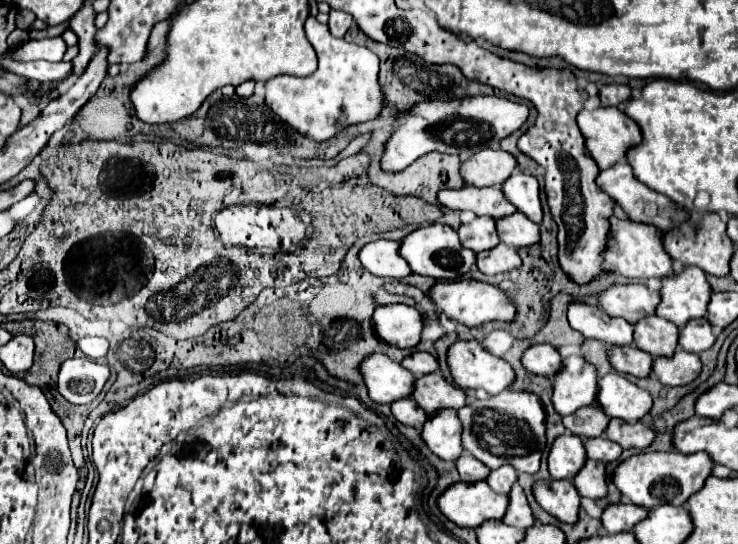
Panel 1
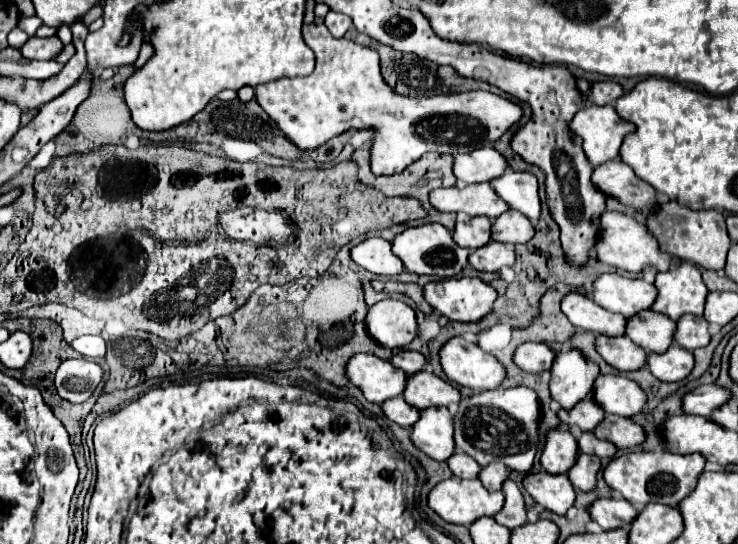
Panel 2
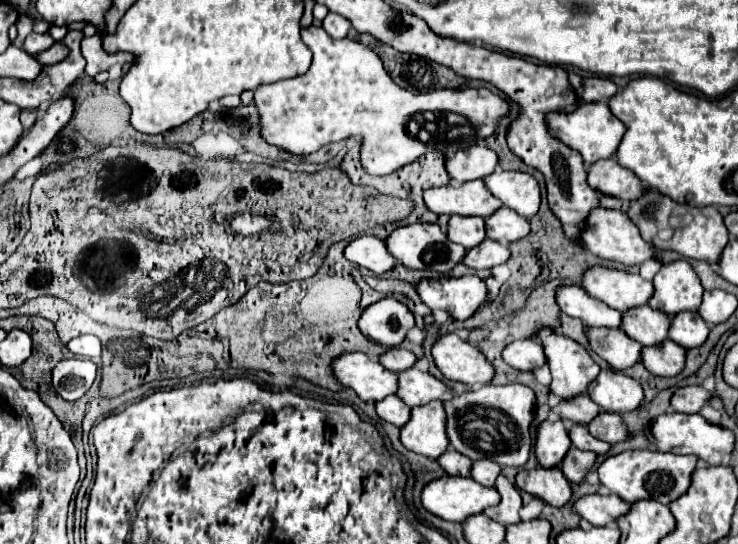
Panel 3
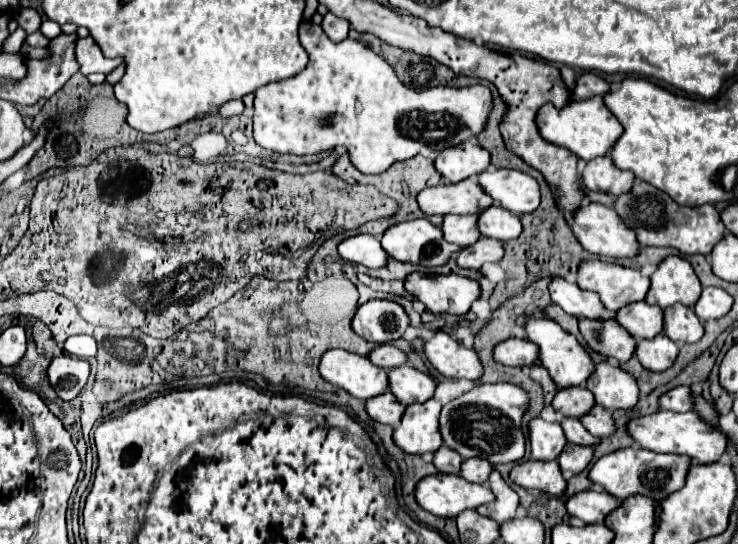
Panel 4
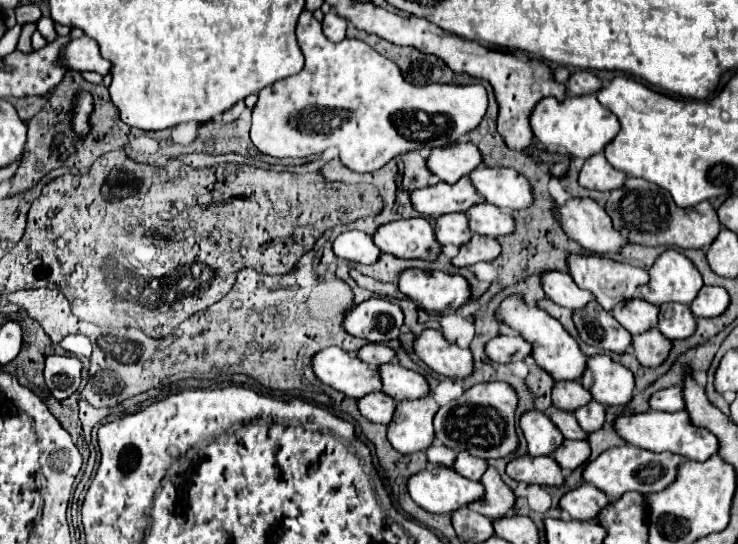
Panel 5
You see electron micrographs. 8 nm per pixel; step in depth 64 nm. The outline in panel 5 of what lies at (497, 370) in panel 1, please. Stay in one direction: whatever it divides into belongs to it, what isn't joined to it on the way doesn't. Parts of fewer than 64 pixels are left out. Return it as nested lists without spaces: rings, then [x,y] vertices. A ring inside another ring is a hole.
[[[424,330],[414,342],[416,354],[438,374],[448,378],[466,378],[474,372],[470,350],[448,342],[440,330]]]

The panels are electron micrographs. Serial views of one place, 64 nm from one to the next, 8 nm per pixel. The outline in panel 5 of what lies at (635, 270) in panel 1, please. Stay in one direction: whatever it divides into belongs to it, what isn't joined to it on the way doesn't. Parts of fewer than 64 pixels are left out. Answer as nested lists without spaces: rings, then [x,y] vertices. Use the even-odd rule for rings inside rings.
[[[570,198],[566,206],[556,208],[556,216],[560,216],[568,236],[594,254],[620,252],[628,244],[628,238],[614,228],[608,212],[590,198]]]

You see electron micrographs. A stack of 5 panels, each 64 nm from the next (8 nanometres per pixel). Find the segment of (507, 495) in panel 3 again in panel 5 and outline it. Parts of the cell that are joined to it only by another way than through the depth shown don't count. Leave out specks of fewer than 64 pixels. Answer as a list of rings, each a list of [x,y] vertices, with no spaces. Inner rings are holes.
[[[492,466],[482,476],[482,484],[486,488],[486,498],[478,500],[476,504],[472,504],[468,508],[472,508],[478,514],[484,514],[488,518],[494,518],[494,520],[504,518],[514,508],[514,502],[516,502],[514,492],[502,482],[500,474]]]

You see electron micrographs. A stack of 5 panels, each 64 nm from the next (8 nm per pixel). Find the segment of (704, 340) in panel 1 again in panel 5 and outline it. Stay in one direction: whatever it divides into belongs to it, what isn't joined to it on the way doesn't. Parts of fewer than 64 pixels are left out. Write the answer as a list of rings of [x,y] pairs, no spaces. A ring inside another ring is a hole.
[[[662,304],[658,330],[670,340],[690,338],[696,332],[696,318],[690,306],[684,304]]]

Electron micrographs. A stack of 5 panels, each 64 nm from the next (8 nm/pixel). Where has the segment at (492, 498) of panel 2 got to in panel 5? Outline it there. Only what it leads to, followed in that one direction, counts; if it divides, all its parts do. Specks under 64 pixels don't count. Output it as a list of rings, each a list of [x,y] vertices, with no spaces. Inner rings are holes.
[[[428,468],[408,480],[412,500],[432,514],[452,514],[484,498],[484,486],[472,482],[450,468]]]

